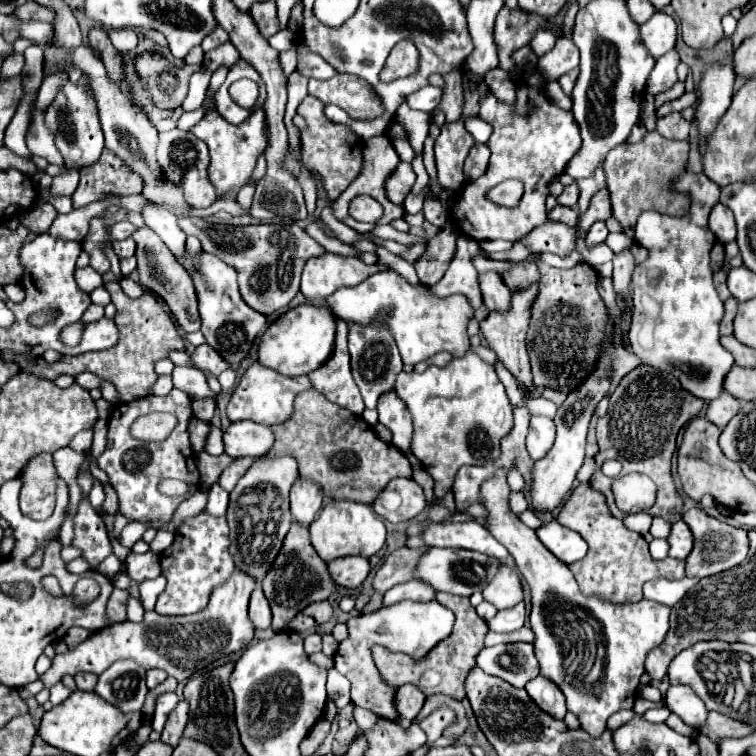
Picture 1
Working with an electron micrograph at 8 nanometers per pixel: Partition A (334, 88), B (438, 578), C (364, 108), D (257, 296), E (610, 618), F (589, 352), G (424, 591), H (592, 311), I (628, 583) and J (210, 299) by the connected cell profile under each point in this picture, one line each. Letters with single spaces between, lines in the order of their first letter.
A C
B
D
E
F H
G
I
J

